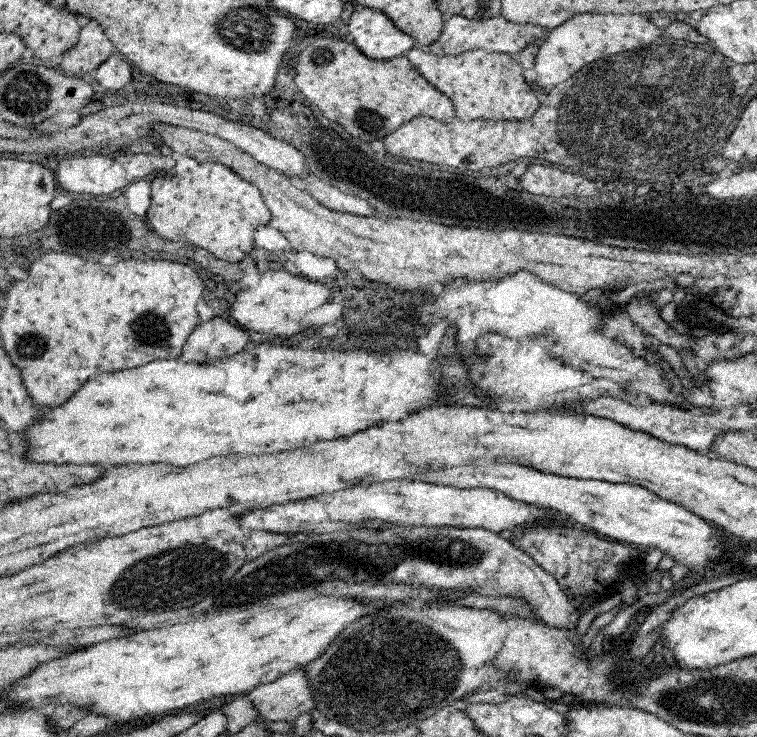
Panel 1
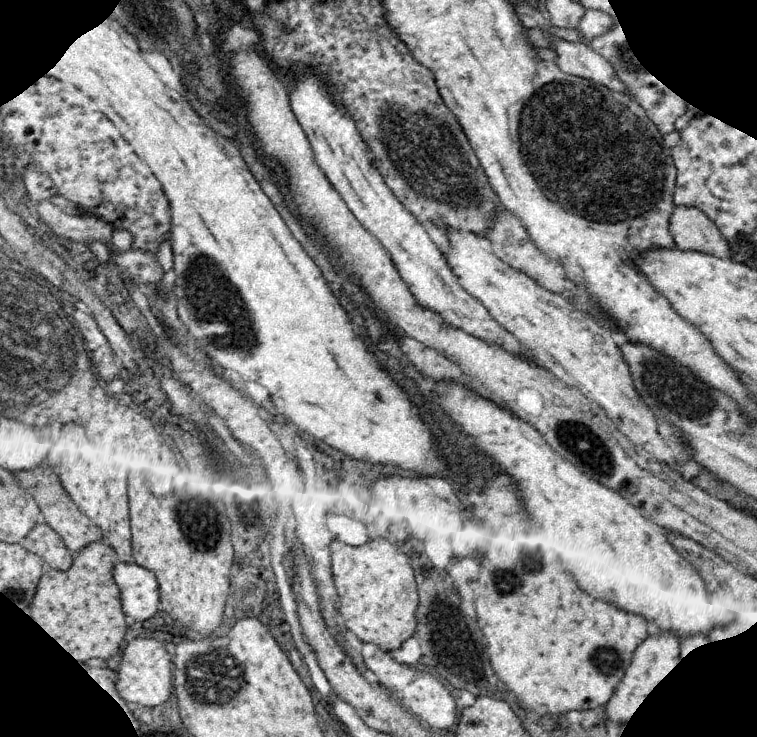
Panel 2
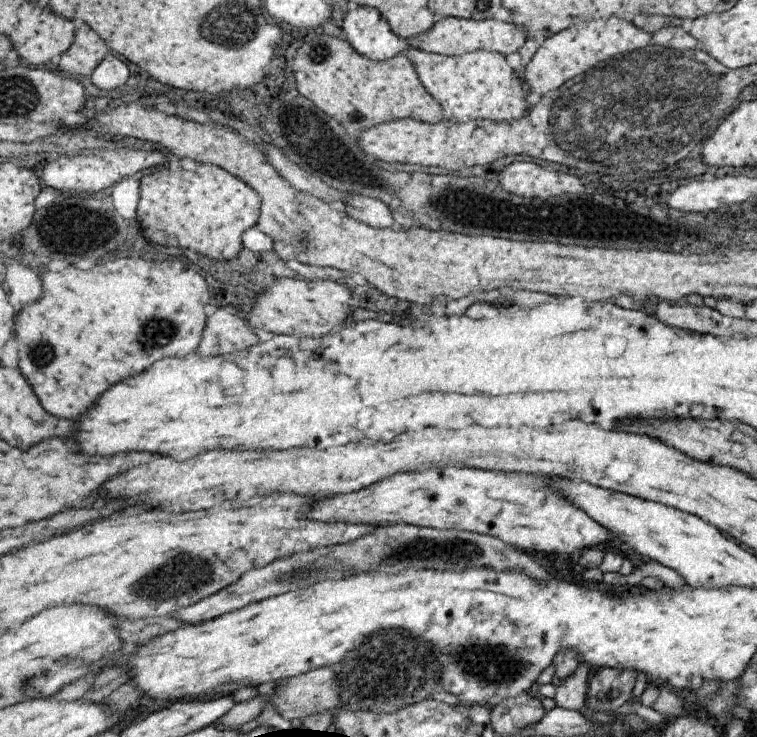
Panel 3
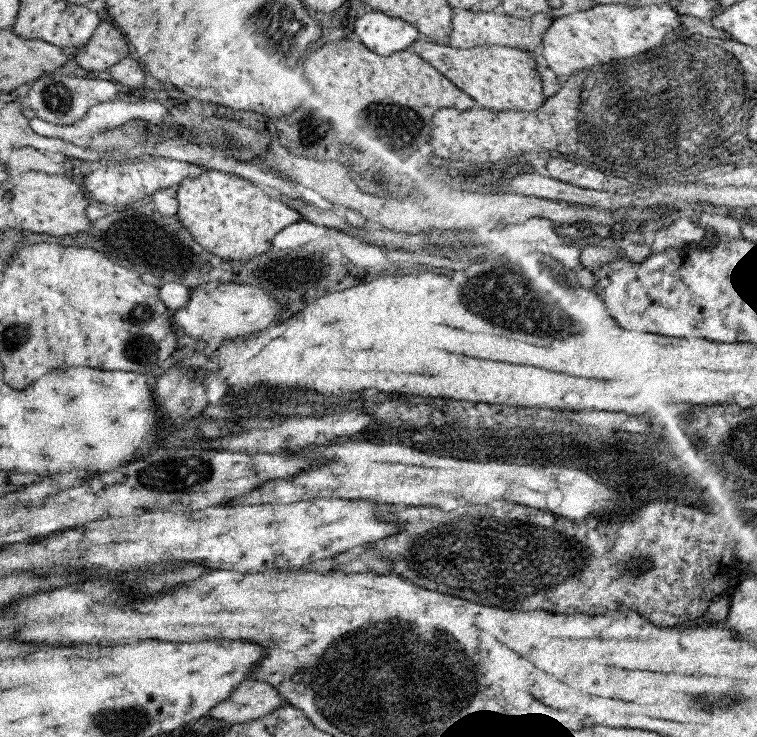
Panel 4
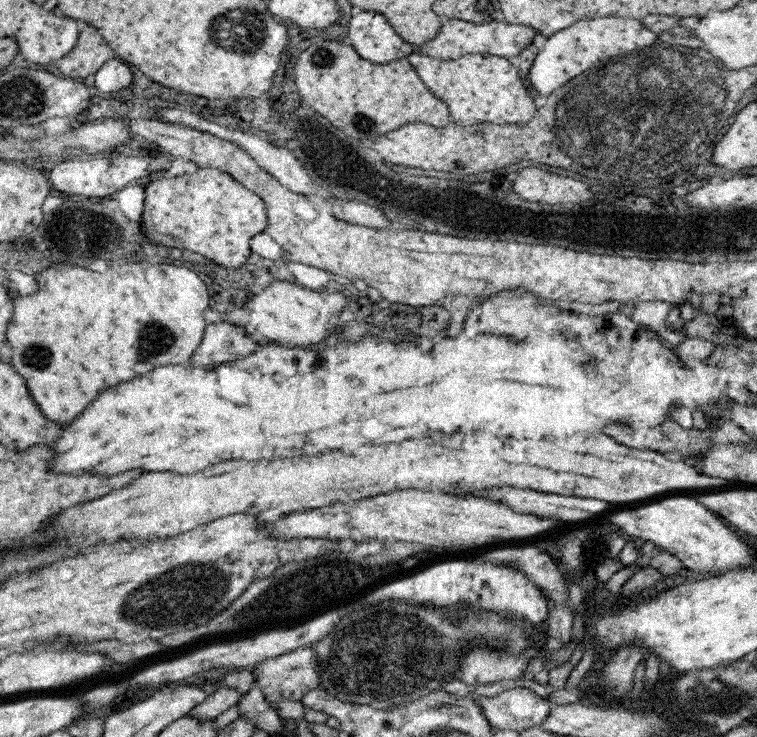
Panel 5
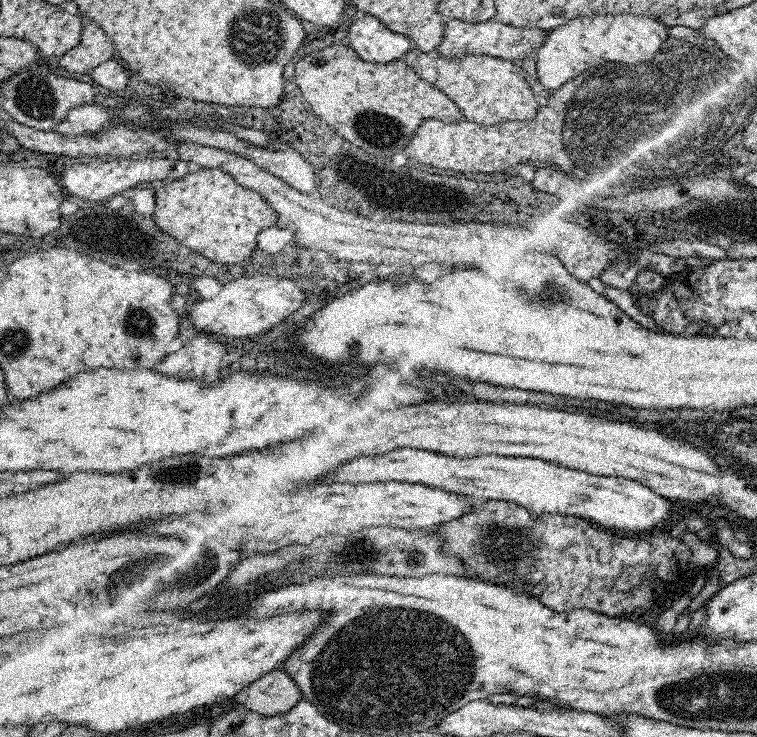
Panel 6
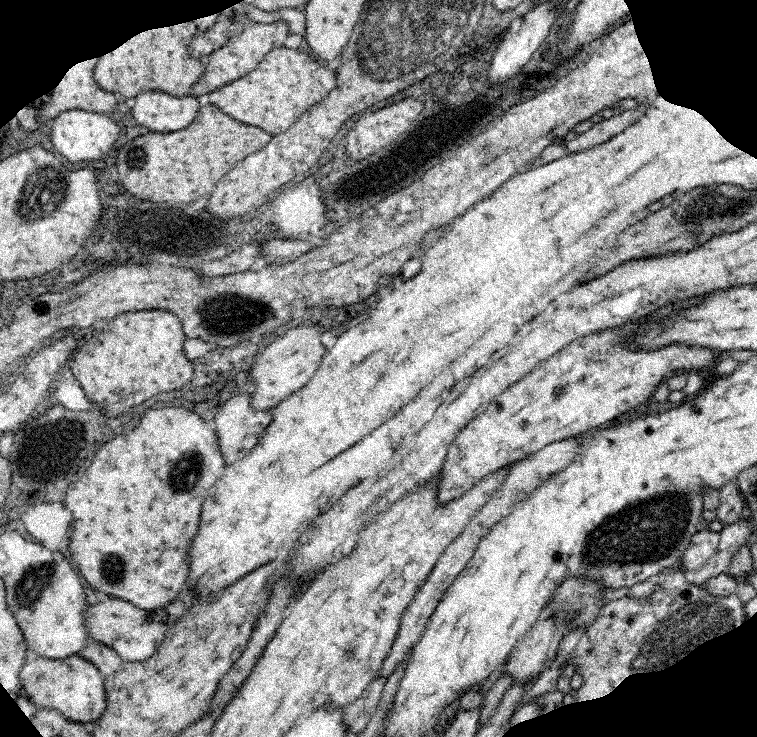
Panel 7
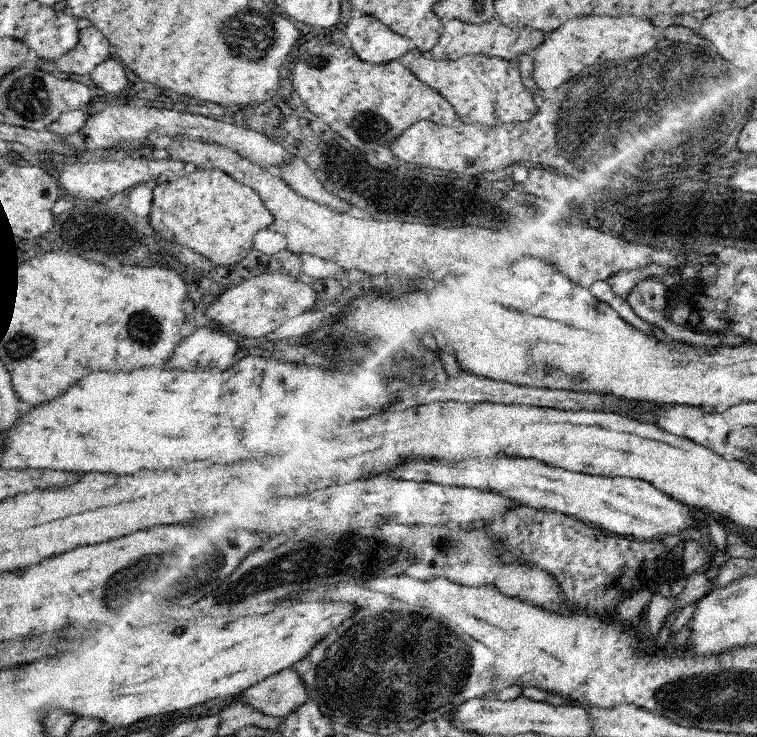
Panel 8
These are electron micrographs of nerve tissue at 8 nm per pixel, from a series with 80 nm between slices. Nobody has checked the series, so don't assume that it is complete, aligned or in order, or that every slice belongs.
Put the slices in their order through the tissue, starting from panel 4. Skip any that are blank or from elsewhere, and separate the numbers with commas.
4, 2, 6, 8, 1, 5, 3, 7

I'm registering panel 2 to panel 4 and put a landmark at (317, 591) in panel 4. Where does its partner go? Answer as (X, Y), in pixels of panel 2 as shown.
(578, 268)

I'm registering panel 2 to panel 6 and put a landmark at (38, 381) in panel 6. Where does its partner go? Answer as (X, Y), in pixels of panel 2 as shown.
(619, 609)

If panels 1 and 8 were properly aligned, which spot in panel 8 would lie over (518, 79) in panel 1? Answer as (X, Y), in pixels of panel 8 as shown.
(513, 83)

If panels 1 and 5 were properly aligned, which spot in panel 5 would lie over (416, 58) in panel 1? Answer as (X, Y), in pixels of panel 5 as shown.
(417, 62)

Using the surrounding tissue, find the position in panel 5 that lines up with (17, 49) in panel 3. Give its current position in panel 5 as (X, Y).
(18, 51)

